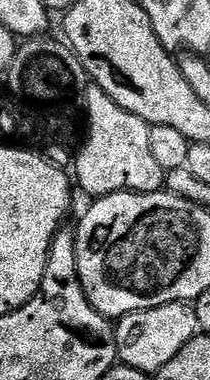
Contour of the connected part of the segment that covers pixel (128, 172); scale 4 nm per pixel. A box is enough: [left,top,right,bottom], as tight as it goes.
[75,84,166,200]

